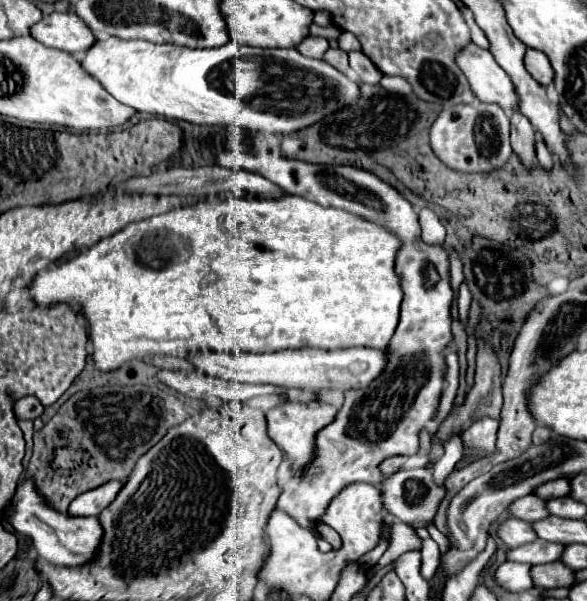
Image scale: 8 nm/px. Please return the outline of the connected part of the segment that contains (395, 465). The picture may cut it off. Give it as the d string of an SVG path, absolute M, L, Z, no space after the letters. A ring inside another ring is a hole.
M395 456L387 458L380 465L381 472L385 476L390 476L393 473L403 469L407 459L408 458L406 456Z

